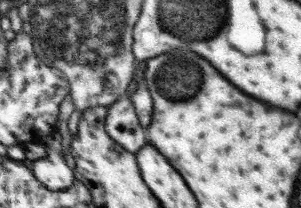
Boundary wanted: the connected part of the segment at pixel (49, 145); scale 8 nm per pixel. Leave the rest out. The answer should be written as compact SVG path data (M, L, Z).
M55 132L52 139L40 144L43 147L43 157L28 163L34 171L35 177L51 191L63 191L73 185L75 178L73 170L65 164L61 151L61 134Z

